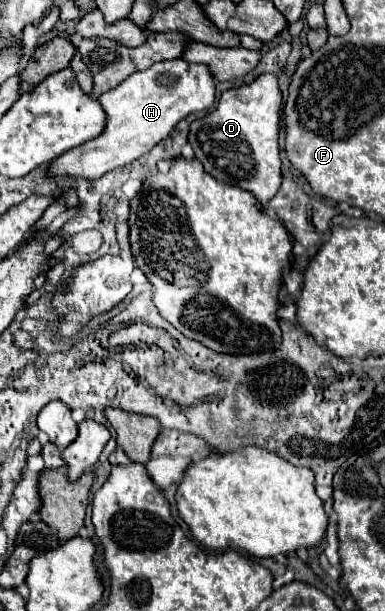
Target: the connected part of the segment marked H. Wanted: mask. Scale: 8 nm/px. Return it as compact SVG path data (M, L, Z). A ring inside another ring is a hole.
M184 58L156 62L148 70L128 76L118 88L108 90L98 98L108 114L106 130L96 140L60 154L52 162L50 174L96 180L118 166L126 166L148 154L176 128L180 120L192 112L210 110L214 96L216 84L206 64L192 64Z

